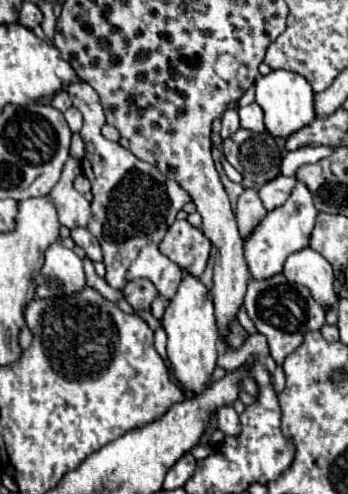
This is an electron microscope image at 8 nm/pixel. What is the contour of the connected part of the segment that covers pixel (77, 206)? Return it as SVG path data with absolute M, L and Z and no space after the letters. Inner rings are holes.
M69 157L69 161L64 165L59 183L49 193L49 199L57 209L59 223L65 225L67 229L87 227L89 217L91 217L89 201L81 193L77 193L73 187L74 178L80 173L82 173L80 161Z

